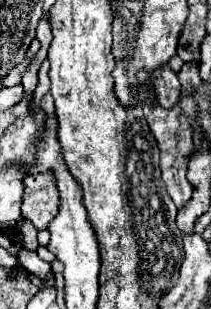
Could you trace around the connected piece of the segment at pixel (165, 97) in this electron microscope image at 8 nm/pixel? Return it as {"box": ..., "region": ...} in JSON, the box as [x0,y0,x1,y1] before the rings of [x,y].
{"box":[139,63,179,109],"region":[[[169,63],[155,69],[153,73],[147,73],[145,69],[139,71],[139,79],[151,79],[153,87],[159,87],[159,89],[155,89],[155,95],[157,95],[157,101],[161,107],[171,109],[177,105],[177,101],[179,101],[179,79],[177,79],[177,73],[169,67]]]}

